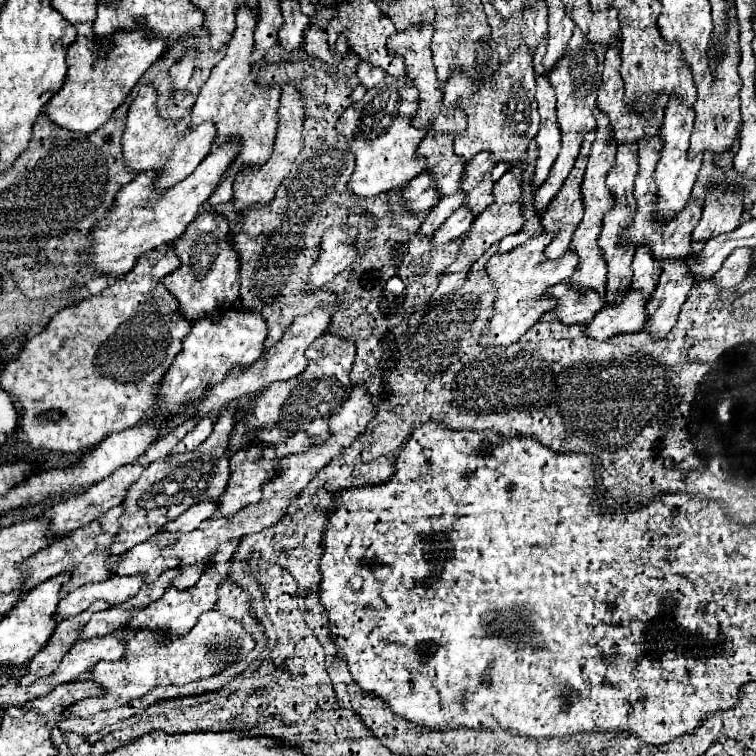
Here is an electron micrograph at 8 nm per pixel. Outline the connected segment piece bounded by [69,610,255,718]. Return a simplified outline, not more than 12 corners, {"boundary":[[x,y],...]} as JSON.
{"boundary":[[221,612],[159,642],[139,630],[89,678],[103,690],[71,704],[93,716],[155,686],[209,678],[255,640]]}

